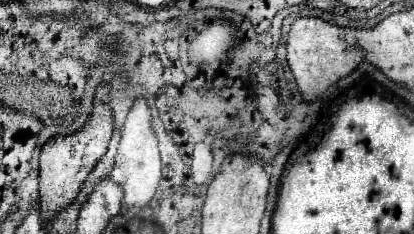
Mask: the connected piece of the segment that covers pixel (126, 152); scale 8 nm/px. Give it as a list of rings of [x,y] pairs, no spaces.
[[[145,98],[135,100],[127,120],[125,128],[121,132],[121,144],[119,144],[119,156],[115,158],[115,168],[111,172],[111,180],[123,188],[123,200],[121,204],[125,208],[143,208],[151,202],[159,188],[161,180],[161,158],[157,150],[157,138],[151,126],[151,110],[145,102]]]

